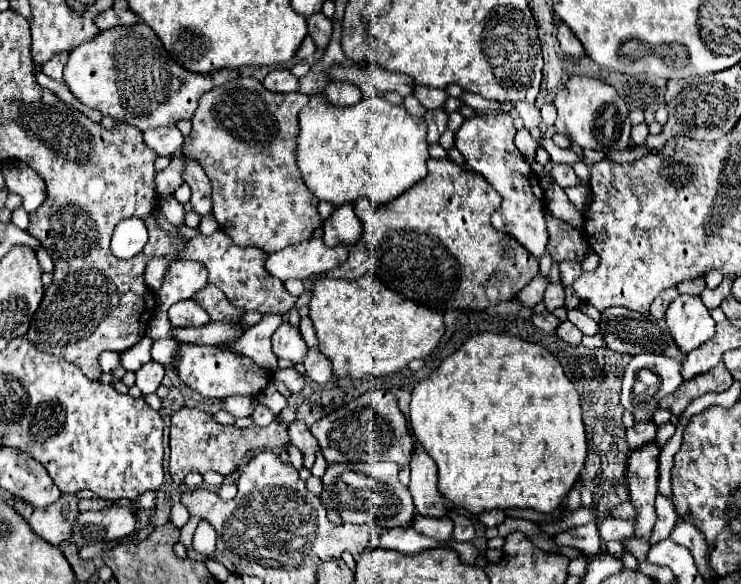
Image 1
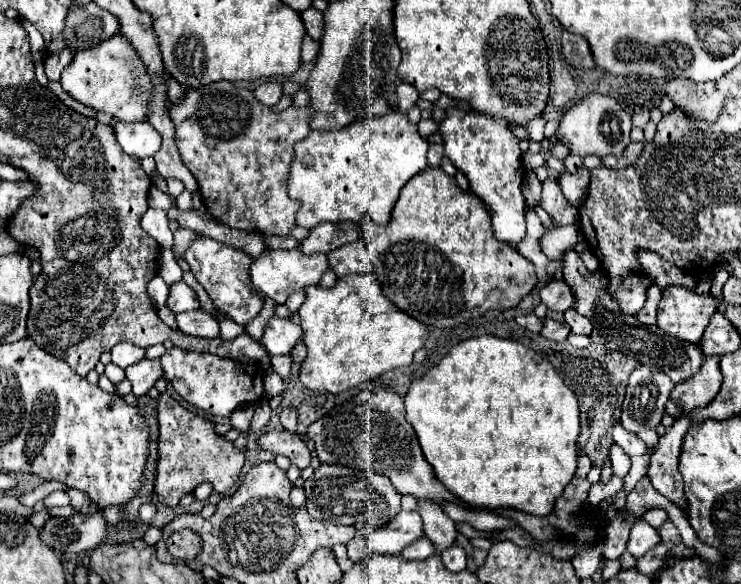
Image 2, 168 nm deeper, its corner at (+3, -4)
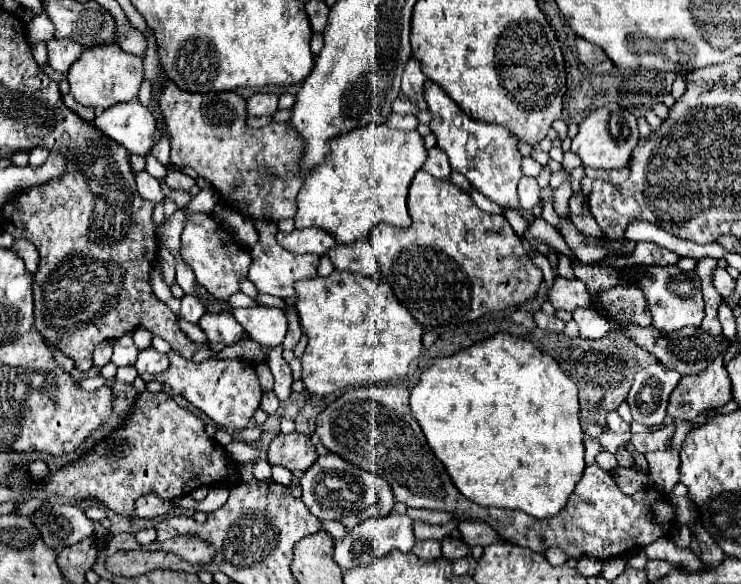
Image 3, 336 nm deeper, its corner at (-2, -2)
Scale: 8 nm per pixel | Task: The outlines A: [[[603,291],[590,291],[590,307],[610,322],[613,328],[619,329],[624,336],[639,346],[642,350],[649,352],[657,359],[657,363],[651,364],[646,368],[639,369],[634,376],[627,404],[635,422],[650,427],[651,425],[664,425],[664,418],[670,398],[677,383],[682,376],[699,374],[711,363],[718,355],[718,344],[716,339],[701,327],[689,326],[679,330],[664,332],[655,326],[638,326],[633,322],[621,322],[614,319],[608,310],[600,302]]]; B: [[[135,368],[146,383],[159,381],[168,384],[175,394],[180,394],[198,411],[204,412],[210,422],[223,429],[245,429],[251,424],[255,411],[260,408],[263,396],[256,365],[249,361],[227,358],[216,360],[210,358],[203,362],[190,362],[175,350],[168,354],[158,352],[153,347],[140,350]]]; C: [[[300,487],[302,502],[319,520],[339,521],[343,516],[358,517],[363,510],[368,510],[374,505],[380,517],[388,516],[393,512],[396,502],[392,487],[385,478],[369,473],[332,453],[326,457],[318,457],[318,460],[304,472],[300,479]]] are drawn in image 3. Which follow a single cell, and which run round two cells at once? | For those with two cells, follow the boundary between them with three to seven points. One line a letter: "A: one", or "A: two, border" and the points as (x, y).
A: two, border (657, 363), (660, 362), (667, 367), (676, 369), (682, 375)
B: two, border (167, 354), (169, 363), (166, 368), (157, 374), (147, 374), (144, 377)
C: one

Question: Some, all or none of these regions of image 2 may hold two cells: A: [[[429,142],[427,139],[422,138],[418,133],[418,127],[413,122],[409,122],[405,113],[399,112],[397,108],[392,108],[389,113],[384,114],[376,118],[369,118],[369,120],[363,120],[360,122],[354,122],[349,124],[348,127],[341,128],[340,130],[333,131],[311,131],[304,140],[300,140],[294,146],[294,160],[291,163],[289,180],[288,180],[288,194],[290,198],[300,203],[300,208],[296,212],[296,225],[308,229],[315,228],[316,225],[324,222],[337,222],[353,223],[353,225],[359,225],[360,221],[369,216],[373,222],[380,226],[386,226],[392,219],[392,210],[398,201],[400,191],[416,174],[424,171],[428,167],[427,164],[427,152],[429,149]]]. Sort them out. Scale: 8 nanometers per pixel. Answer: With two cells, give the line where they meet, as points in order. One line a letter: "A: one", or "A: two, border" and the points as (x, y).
A: one

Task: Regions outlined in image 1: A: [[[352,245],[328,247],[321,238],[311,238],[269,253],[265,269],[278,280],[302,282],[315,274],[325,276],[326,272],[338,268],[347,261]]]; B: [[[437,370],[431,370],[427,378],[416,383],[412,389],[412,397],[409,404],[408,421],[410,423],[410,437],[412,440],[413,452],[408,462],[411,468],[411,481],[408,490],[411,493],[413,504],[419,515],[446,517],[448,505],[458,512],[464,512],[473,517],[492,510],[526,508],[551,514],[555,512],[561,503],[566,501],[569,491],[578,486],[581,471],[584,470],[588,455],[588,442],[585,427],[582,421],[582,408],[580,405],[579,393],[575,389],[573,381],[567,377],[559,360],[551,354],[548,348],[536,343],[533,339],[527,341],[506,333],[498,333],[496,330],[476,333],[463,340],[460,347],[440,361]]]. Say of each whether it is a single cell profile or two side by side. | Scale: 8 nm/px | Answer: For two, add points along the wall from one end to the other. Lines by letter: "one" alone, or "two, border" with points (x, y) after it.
A: one
B: two, border (411, 430), (436, 465), (436, 488), (447, 505)

